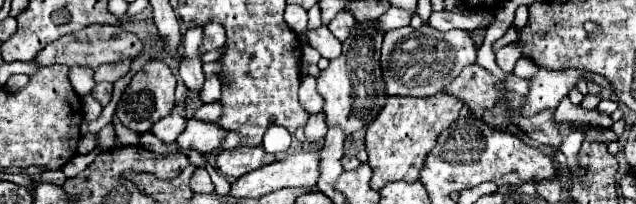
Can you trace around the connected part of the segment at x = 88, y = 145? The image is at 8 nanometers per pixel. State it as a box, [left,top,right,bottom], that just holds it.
[78,133,96,154]

